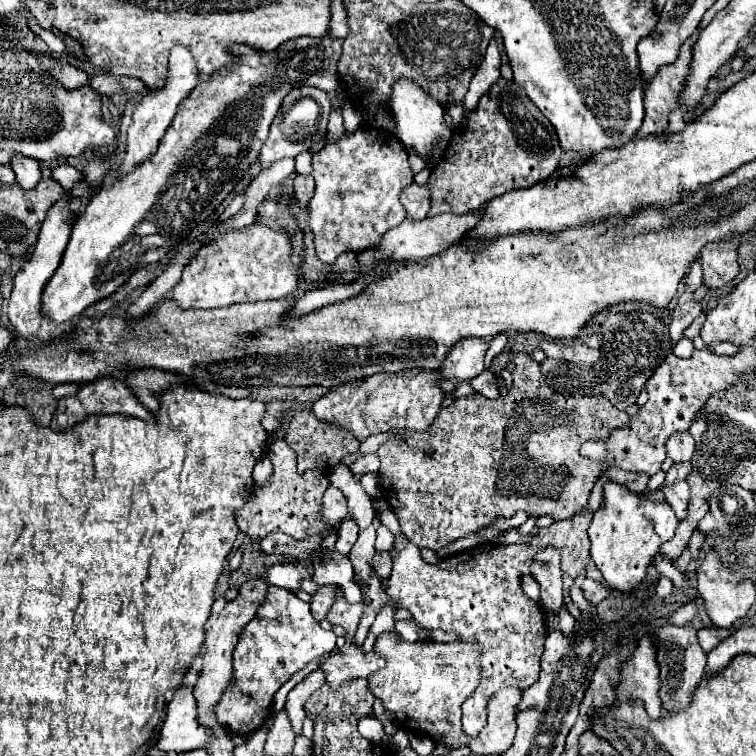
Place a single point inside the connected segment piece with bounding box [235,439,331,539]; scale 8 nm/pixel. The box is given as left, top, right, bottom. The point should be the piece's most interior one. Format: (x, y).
(290, 502)

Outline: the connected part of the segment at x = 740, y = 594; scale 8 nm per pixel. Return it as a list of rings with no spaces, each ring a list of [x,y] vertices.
[[[713,551],[707,553],[707,557],[703,559],[703,565],[697,571],[697,591],[701,593],[701,597],[705,601],[711,621],[717,627],[725,627],[725,629],[733,627],[739,619],[747,617],[749,609],[755,603],[755,587],[753,587],[751,579],[747,579],[731,569],[725,569]]]

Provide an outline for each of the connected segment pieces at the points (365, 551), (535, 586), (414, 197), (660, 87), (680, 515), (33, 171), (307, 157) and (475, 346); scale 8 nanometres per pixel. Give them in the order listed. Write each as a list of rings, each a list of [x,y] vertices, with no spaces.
[[[367,527],[359,533],[359,539],[349,553],[349,559],[355,567],[355,575],[359,577],[363,589],[367,589],[367,581],[373,577],[373,567],[371,567],[371,557],[375,555],[373,543],[375,543],[375,527]]]
[[[524,575],[521,578],[521,584],[527,597],[533,599],[533,601],[540,601],[540,586],[531,575]]]
[[[409,185],[403,189],[401,193],[401,205],[407,211],[407,219],[417,221],[417,219],[425,219],[427,211],[429,211],[429,189],[427,185]]]
[[[695,31],[695,35],[691,35],[687,43],[681,47],[681,55],[677,57],[677,61],[669,67],[661,67],[659,73],[651,79],[643,95],[643,101],[647,105],[647,115],[635,139],[645,139],[649,135],[661,135],[667,129],[669,113],[677,107],[677,95],[683,89],[685,77],[689,75],[691,49],[697,37],[699,37],[699,31]]]
[[[679,481],[671,487],[665,487],[663,493],[667,497],[667,503],[675,511],[677,519],[679,521],[685,519],[685,515],[689,513],[689,485],[687,485],[687,481]]]
[[[17,155],[13,159],[13,163],[11,163],[11,169],[15,171],[17,183],[23,189],[33,189],[37,185],[37,181],[41,181],[41,167],[33,159],[27,159],[23,155]]]
[[[305,151],[295,157],[295,169],[299,175],[309,175],[311,173],[311,151]]]
[[[463,339],[453,347],[451,355],[445,359],[441,367],[441,377],[445,381],[463,383],[473,381],[485,367],[483,367],[483,355],[487,351],[487,341],[483,339]]]

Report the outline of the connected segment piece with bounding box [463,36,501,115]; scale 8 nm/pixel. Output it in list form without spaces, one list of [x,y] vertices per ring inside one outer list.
[[[493,36],[491,41],[489,41],[487,55],[485,55],[481,67],[475,71],[475,75],[473,75],[473,79],[471,79],[469,91],[467,91],[467,95],[465,95],[465,99],[463,99],[463,113],[465,113],[465,115],[469,115],[469,113],[477,107],[479,99],[481,99],[481,97],[491,89],[491,85],[497,83],[499,77],[501,77],[501,75],[499,75],[501,53],[499,53],[499,49],[497,49],[497,40],[498,38]]]

